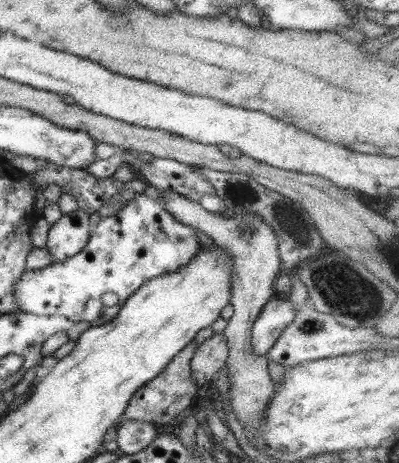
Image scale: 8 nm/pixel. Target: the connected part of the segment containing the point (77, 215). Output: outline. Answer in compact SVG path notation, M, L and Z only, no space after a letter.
M75 209L61 217L51 225L47 233L45 249L49 252L51 260L63 262L75 256L87 243L88 214Z

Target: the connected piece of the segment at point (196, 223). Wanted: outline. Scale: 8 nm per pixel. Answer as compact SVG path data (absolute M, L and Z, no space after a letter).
M159 189L159 198L163 208L173 216L173 218L180 223L190 226L194 230L201 230L203 234L209 236L219 248L223 248L225 254L229 254L229 262L231 262L231 298L229 299L229 306L232 306L233 313L227 320L225 329L221 333L226 339L226 348L228 349L228 356L226 359L227 378L229 380L229 401L233 414L237 418L243 428L243 432L247 440L253 444L257 433L259 433L259 425L263 423L262 412L266 408L268 399L271 397L274 388L273 383L268 376L267 362L268 358L254 356L250 348L250 335L253 323L257 318L261 308L265 303L273 298L275 294L274 280L279 275L279 256L278 244L275 240L275 234L271 226L267 226L263 222L263 218L255 216L255 214L234 214L233 217L225 216L224 214L209 213L201 205L186 199L178 192L169 189Z

